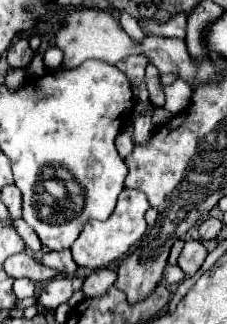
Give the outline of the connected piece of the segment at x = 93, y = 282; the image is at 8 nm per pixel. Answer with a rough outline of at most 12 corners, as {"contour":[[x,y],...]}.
{"contour":[[97,269],[85,279],[85,299],[101,297],[113,287],[117,273]]}

